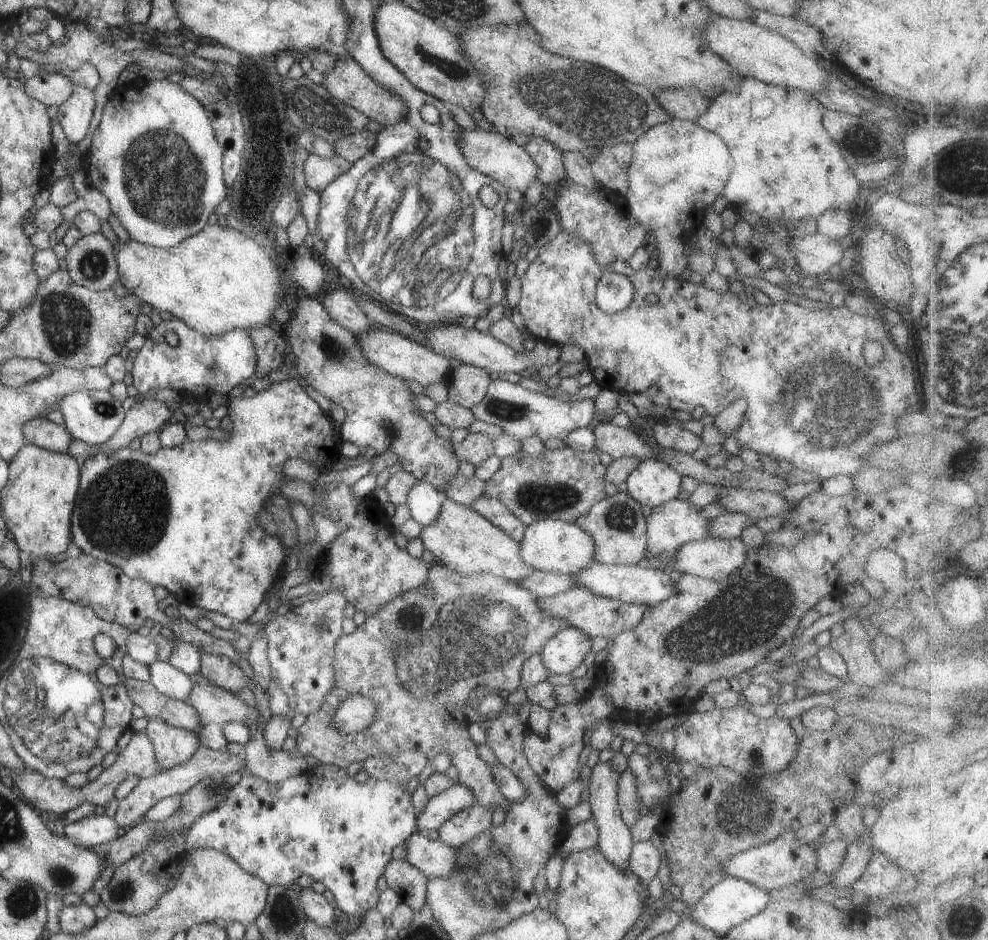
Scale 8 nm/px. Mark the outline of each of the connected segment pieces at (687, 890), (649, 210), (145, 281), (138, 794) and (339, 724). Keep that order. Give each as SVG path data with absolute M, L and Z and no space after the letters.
M852 716L837 717L825 732L808 732L799 737L793 758L780 771L770 775L739 778L737 773L723 767L699 768L698 773L680 780L677 790L669 791L665 800L657 807L660 819L655 832L660 836L665 858L669 865L671 885L680 888L681 900L685 906L693 906L714 884L725 878L721 864L725 859L754 847L759 842L788 833L789 824L802 808L812 806L822 813L831 812L851 803L858 787L857 775L863 763L875 752L875 742L871 740L874 725L854 719Z
M671 118L655 124L647 133L639 136L632 146L629 167L629 183L623 198L631 215L640 223L648 235L648 245L658 251L658 269L677 277L687 265L681 236L688 228L702 224L704 208L714 202L727 180L730 156L726 144L715 133L701 128L697 123Z
M229 222L206 225L200 232L185 238L172 248L143 245L132 239L127 242L117 241L114 246L118 278L129 295L137 296L140 302L145 302L155 312L168 312L205 338L221 336L234 328L248 331L251 328L269 326L273 319L272 311L287 293L288 288L280 287L282 267L271 256L268 248L256 245L251 238L232 229Z
M199 746L191 758L179 766L173 766L171 770L163 771L162 773L155 774L155 776L140 779L131 791L122 799L119 800L117 808L115 808L115 815L112 817L115 820L117 826L122 830L126 829L128 826L132 826L137 821L143 819L145 812L151 808L153 804L156 804L159 800L163 798L173 796L175 794L183 794L193 784L196 784L201 780L201 778L206 778L209 776L217 776L221 778L223 774L226 776L230 775L231 772L242 772L246 774L245 762L241 754L233 756L225 750L210 750L209 748Z
M351 694L336 706L331 722L339 732L353 733L369 726L373 716L375 716L373 702L359 694Z

